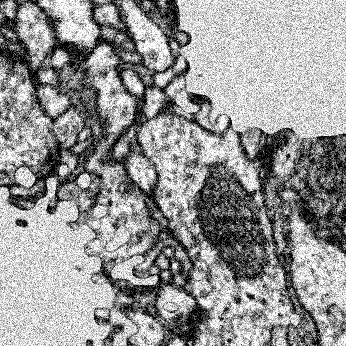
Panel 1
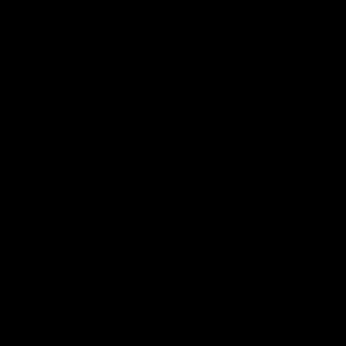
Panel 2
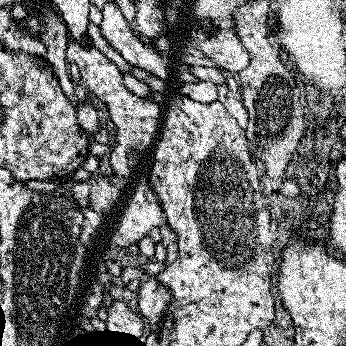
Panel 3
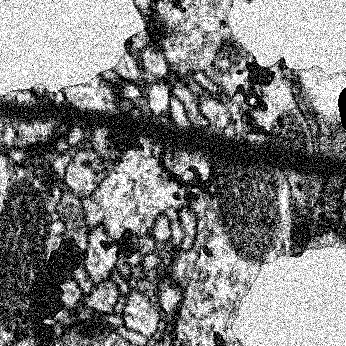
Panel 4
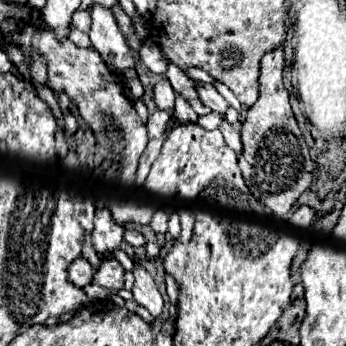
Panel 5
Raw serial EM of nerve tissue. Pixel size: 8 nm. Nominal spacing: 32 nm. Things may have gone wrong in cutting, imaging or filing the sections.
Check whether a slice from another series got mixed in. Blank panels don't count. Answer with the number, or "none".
none

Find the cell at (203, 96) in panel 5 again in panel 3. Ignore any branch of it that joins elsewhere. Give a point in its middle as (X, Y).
(213, 75)

